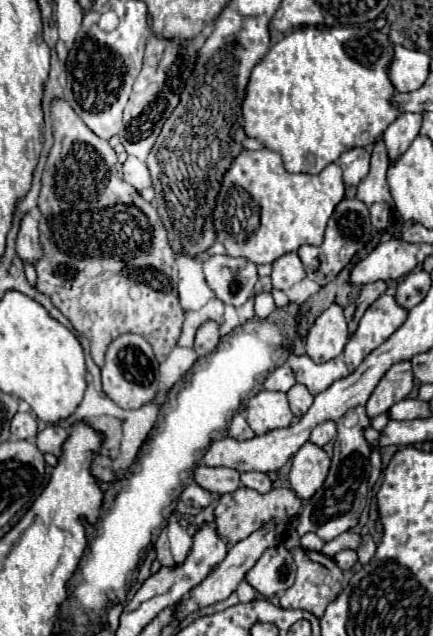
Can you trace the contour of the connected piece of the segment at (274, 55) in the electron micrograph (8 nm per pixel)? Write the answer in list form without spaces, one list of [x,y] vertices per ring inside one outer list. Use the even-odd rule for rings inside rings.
[[[303,27],[303,29],[293,31],[291,35],[285,35],[279,43],[275,43],[265,53],[265,57],[251,71],[245,101],[241,105],[241,109],[243,109],[243,129],[245,129],[247,137],[253,137],[259,143],[263,143],[267,149],[279,153],[283,157],[283,165],[285,165],[285,169],[289,173],[311,173],[311,175],[319,173],[329,163],[335,163],[343,151],[349,151],[353,147],[367,147],[367,145],[375,143],[383,135],[385,127],[389,127],[397,119],[397,115],[401,113],[389,101],[393,97],[393,93],[395,93],[393,83],[387,77],[387,65],[391,63],[391,59],[393,59],[393,43],[387,39],[387,35],[383,35],[377,29],[367,29],[367,27],[323,27],[323,29]]]

